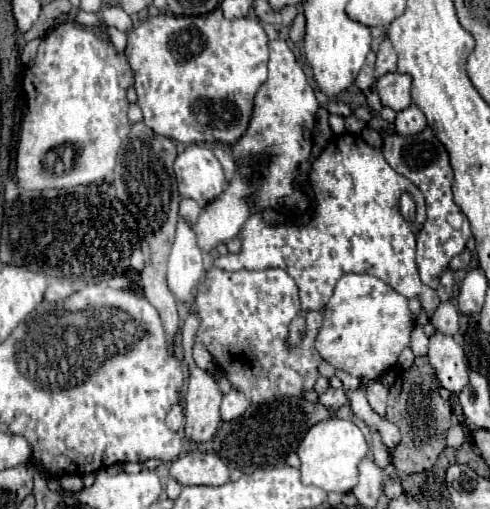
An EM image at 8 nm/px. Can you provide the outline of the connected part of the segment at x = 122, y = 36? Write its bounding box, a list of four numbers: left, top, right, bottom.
[106,27,126,53]

